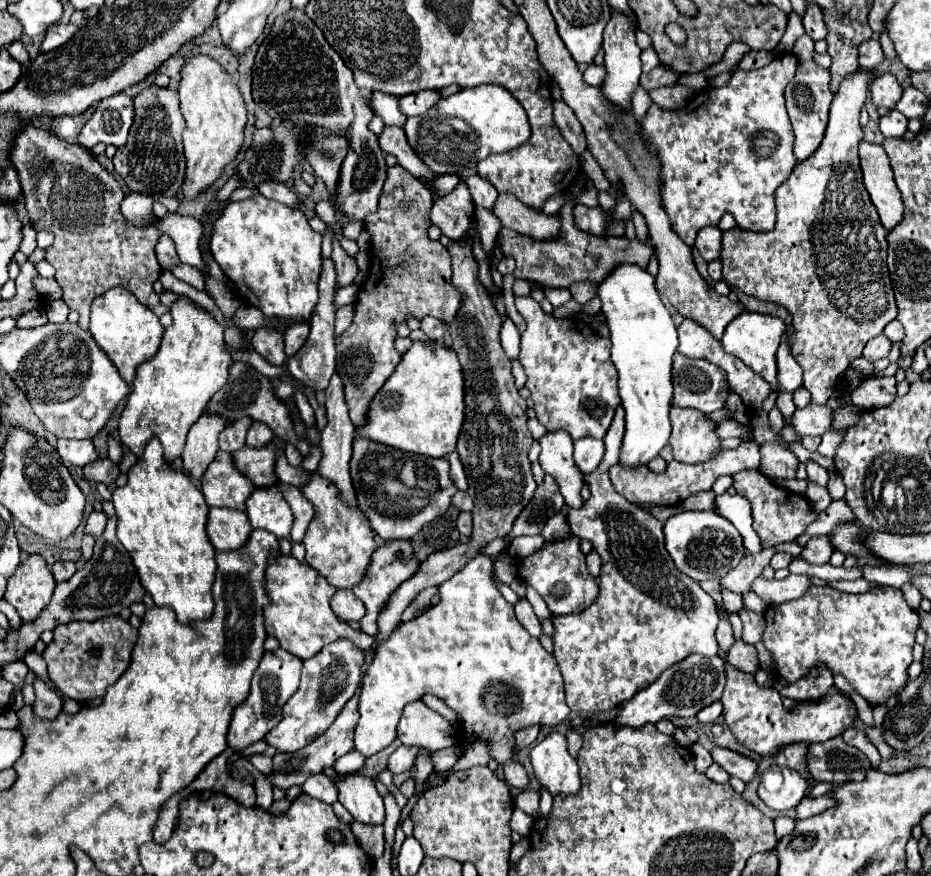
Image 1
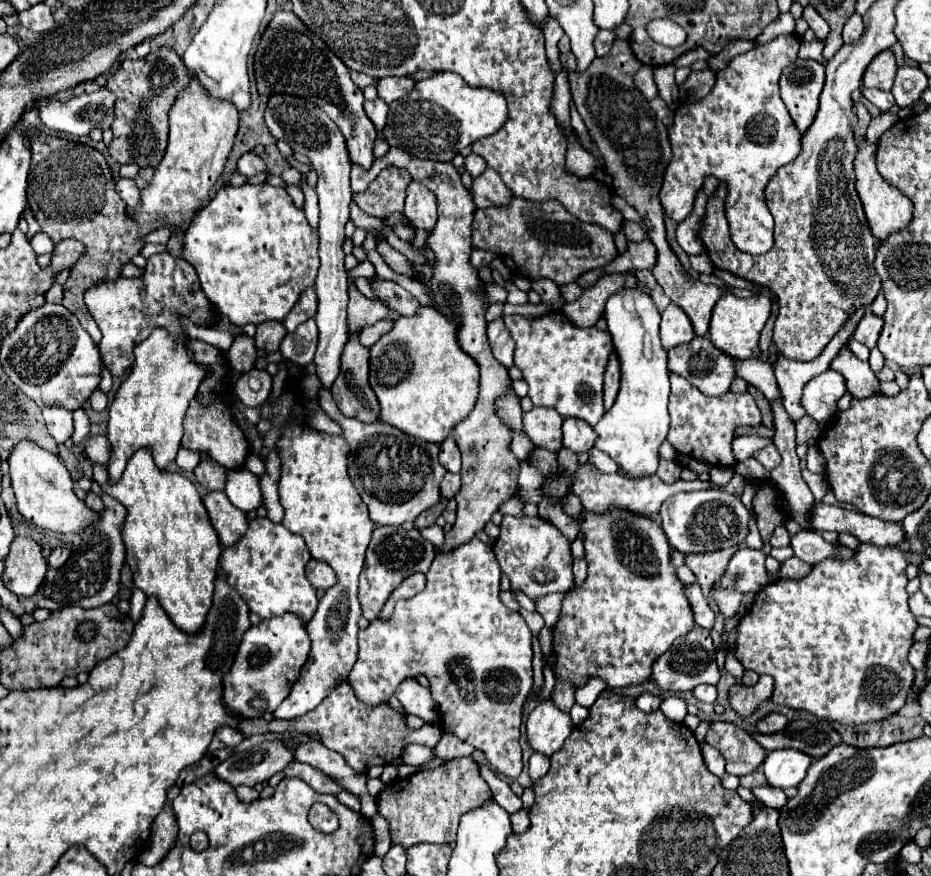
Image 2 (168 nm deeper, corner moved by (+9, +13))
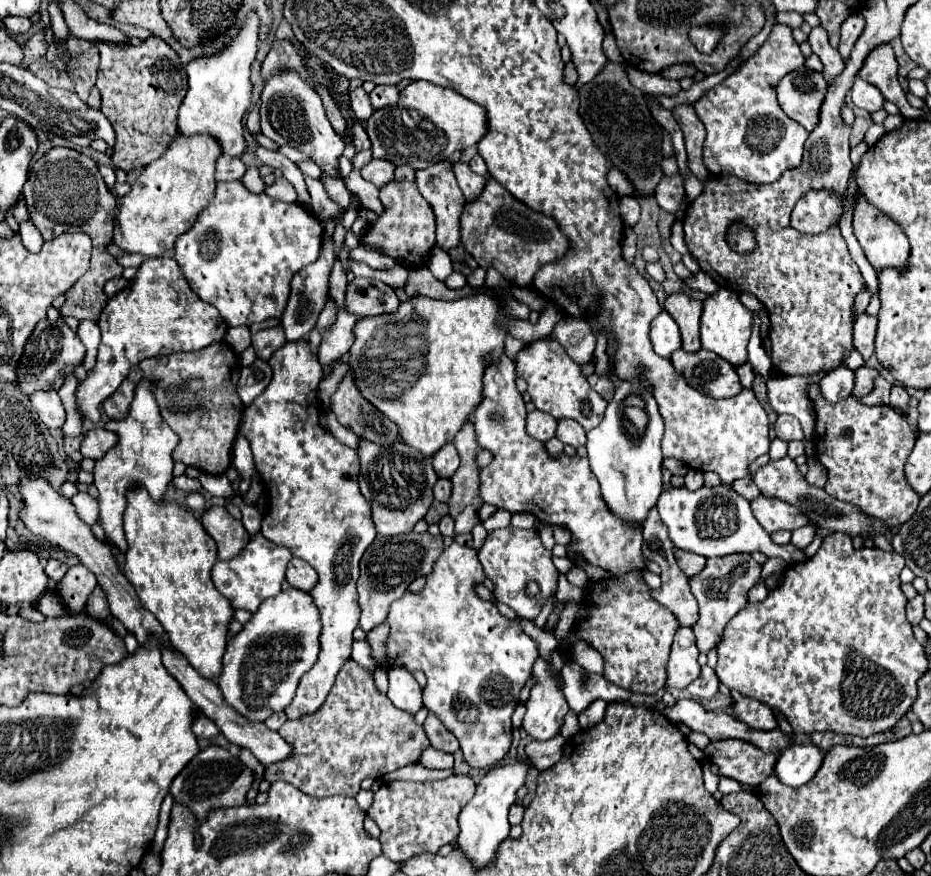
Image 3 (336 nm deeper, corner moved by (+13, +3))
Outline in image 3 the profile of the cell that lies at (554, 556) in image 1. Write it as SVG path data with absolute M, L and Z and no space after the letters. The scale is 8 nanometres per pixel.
M495 529L489 531L483 547L479 549L479 561L485 575L493 581L493 595L501 603L509 605L519 617L535 619L541 611L541 603L557 591L557 569L535 529Z

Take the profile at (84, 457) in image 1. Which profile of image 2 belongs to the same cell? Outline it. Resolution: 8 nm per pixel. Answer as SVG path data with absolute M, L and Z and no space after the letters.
M49 407L49 411L43 411L43 419L57 443L65 443L67 439L71 439L73 415L69 411L61 411L61 407Z

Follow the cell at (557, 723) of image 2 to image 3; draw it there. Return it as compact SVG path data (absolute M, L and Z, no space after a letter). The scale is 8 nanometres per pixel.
M553 649L549 659L537 659L535 665L533 665L535 685L531 687L531 695L525 703L527 711L525 711L525 717L523 717L523 729L537 741L547 741L555 733L559 733L559 729L563 725L563 717L569 711L569 707L565 705L565 697L559 691L559 671L563 669L565 661L567 661L567 657L559 649Z

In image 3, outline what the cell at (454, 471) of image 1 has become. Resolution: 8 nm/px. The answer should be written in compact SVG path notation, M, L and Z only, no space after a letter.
M447 443L441 451L437 451L433 455L433 469L439 477L449 479L453 475L453 471L457 471L459 467L459 455L453 443Z

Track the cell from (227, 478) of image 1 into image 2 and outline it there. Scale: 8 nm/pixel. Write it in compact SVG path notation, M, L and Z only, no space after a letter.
M203 459L195 469L195 477L209 491L225 491L227 469L215 463L213 459Z

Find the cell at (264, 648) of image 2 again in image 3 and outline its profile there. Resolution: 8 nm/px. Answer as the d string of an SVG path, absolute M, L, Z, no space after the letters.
M287 589L265 599L243 629L227 641L219 689L225 701L249 721L265 721L271 713L283 711L295 697L297 683L319 655L321 619L311 593Z

